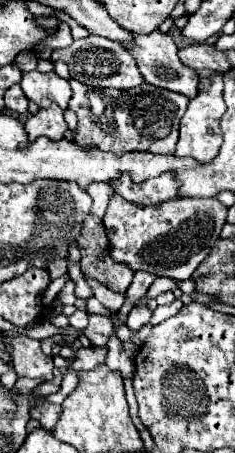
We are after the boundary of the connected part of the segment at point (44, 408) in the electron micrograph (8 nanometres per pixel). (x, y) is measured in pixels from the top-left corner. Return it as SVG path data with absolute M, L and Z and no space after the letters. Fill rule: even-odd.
M37 403L33 405L33 411L31 411L33 419L37 419L41 423L43 429L49 429L49 433L53 433L53 427L61 415L61 405L53 405L53 403Z

